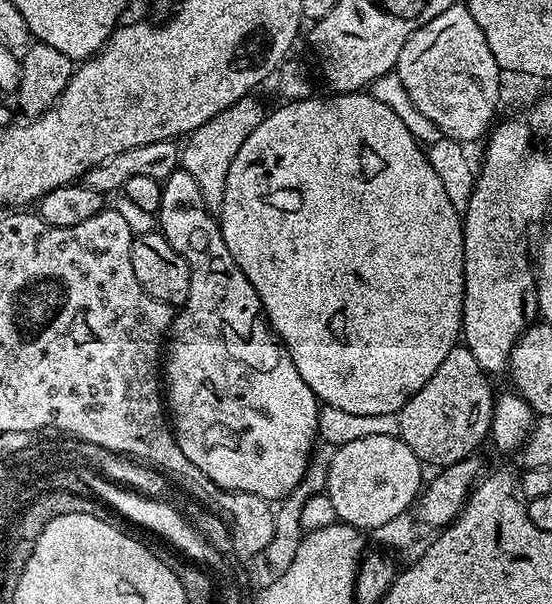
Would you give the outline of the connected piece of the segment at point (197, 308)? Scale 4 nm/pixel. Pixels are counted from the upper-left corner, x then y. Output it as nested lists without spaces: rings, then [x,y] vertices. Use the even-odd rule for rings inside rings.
[[[176,170],[162,183],[162,200],[156,222],[159,223],[157,226],[160,228],[160,234],[168,241],[168,245],[172,245],[172,249],[176,249],[176,253],[184,256],[190,266],[188,297],[184,309],[175,314],[174,322],[170,324],[168,350],[164,355],[164,399],[168,404],[169,414],[172,416],[172,430],[178,441],[178,447],[184,453],[184,457],[188,457],[188,461],[192,461],[192,465],[196,465],[196,469],[200,469],[200,473],[204,473],[212,481],[216,481],[216,485],[220,485],[225,491],[252,493],[256,497],[281,501],[300,484],[309,464],[311,451],[318,434],[319,401],[312,393],[312,389],[308,389],[308,385],[304,385],[304,377],[300,377],[300,373],[296,373],[296,365],[284,361],[284,348],[268,326],[260,297],[256,293],[256,289],[252,289],[252,281],[248,281],[248,277],[244,277],[244,273],[236,265],[232,253],[228,253],[228,245],[224,245],[224,237],[218,227],[217,218],[207,207],[204,197],[200,193],[200,187],[196,185],[196,181],[192,181],[192,177],[187,171]]]

